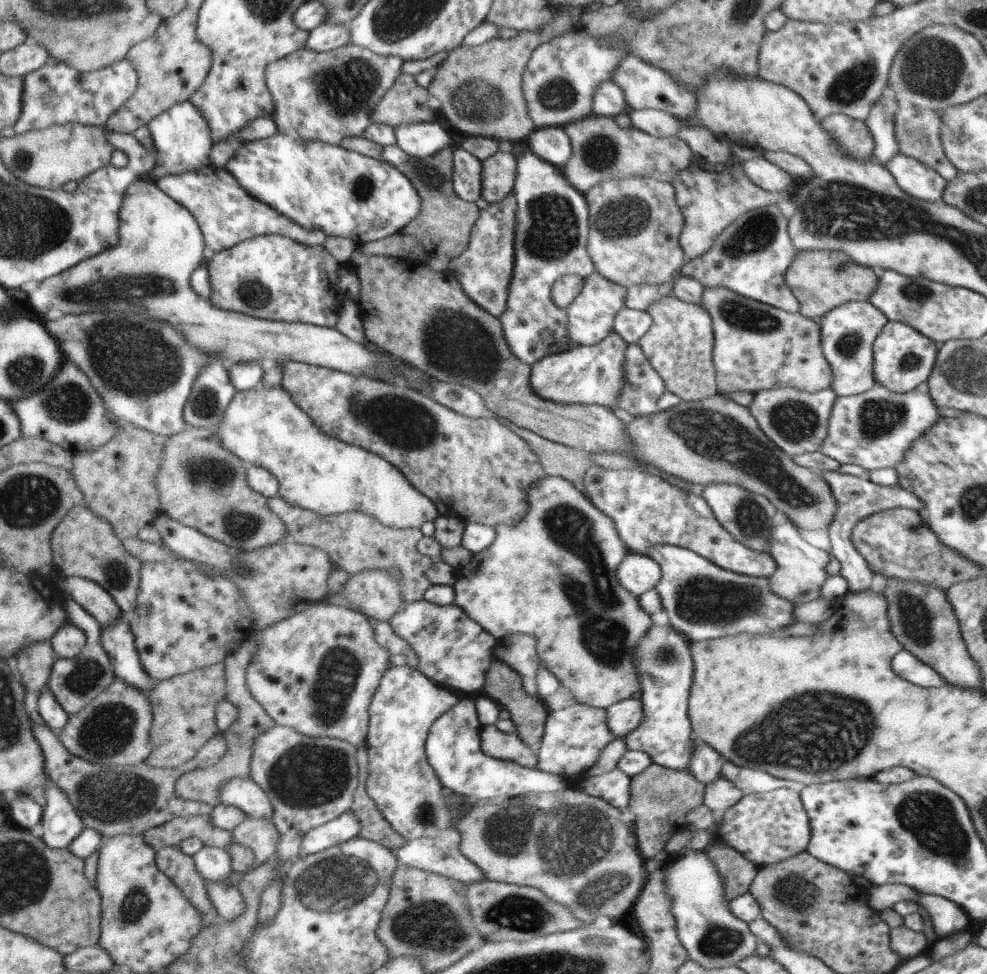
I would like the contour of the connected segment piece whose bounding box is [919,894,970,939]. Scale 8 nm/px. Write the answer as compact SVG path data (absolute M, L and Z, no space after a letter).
M926 895L919 897L919 901L927 908L932 930L938 939L943 939L952 934L968 929L968 916L966 912L950 900L940 895Z

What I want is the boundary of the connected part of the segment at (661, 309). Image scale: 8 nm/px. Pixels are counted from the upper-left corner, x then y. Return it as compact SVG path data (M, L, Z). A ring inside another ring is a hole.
M672 293L647 311L653 323L638 343L660 372L668 390L686 402L718 394L712 352L714 333L709 312L700 305L680 300Z

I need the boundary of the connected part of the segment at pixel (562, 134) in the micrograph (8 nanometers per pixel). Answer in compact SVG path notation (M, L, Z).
M563 127L536 129L527 143L528 150L557 166L563 166L570 160L571 140Z

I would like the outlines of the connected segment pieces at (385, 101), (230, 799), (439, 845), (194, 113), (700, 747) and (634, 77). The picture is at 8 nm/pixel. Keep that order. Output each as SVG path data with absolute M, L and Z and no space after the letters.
M403 73L373 109L372 116L374 122L397 129L404 123L430 122L434 112L428 106L426 87L420 86L414 75Z
M233 778L223 787L223 802L238 805L252 819L275 818L275 808L268 793L252 778Z
M459 831L438 838L424 837L406 840L401 848L392 849L400 864L428 872L438 872L449 879L472 882L480 880L480 872L474 863L462 856L459 849Z
M192 100L184 101L163 112L152 120L148 127L152 131L156 147L161 154L159 167L152 172L154 180L158 181L168 175L196 171L206 165L213 166L209 160L209 154L215 143L213 130L208 118Z
M694 736L693 743L695 749L692 753L690 767L691 775L705 786L713 783L716 779L722 776L723 760L720 753L706 743L702 743Z
M634 55L623 60L622 66L615 72L614 79L610 81L623 90L630 110L654 109L680 116L695 108L694 94L676 81L667 70L656 68Z

